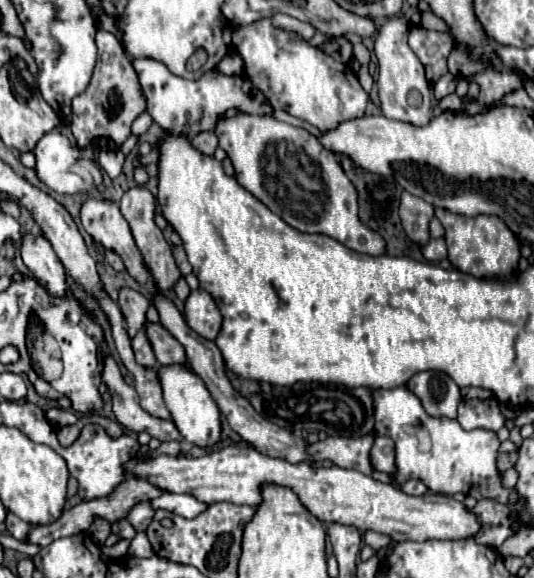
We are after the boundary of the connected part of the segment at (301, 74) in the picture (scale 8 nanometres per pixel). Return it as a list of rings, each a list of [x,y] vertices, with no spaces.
[[[260,19],[258,23],[238,27],[232,45],[244,57],[248,79],[266,95],[274,109],[284,109],[324,133],[344,121],[364,117],[368,93],[358,83],[356,73],[330,59],[318,47],[312,47],[300,35],[276,29],[270,19]]]

